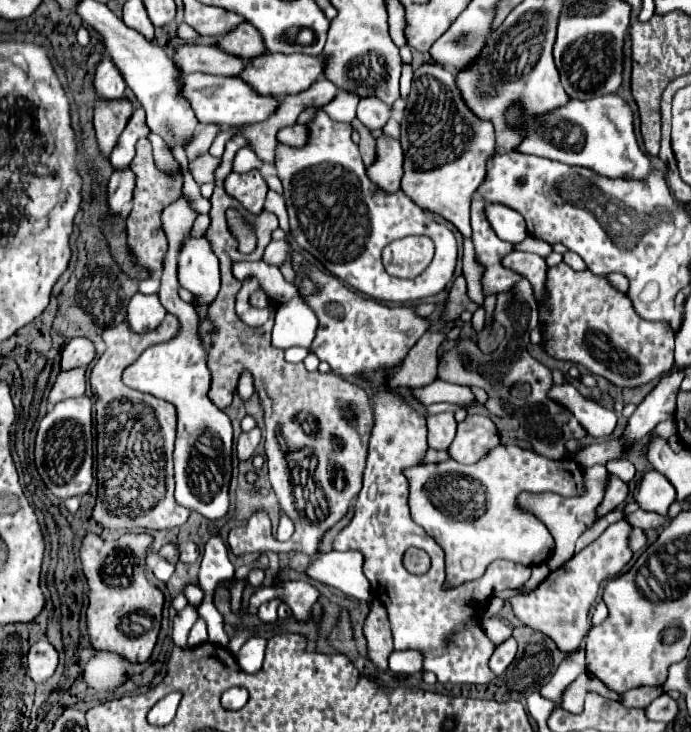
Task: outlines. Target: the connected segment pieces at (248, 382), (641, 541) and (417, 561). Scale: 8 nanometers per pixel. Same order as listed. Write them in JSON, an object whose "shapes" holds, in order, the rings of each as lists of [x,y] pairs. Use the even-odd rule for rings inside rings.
{"shapes":[[[[243,373],[243,375],[241,375],[241,379],[239,379],[239,387],[237,387],[237,393],[239,393],[241,401],[247,401],[247,399],[255,393],[255,389],[253,389],[253,379],[251,379],[249,373]]],[[[633,527],[629,537],[629,547],[635,553],[640,550],[647,542],[647,537],[643,530]]],[[[411,547],[411,549],[407,549],[405,555],[403,555],[403,565],[405,565],[405,569],[407,569],[409,573],[413,573],[413,575],[423,575],[423,573],[429,571],[431,559],[429,559],[429,555],[427,555],[425,551]]]]}

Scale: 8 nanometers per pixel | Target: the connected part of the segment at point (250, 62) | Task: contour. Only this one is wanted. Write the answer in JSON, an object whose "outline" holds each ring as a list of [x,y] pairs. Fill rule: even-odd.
{"outline":[[[265,53],[261,57],[247,59],[245,69],[241,73],[241,79],[249,81],[249,85],[253,85],[253,89],[257,89],[257,93],[271,95],[271,97],[299,93],[301,89],[307,89],[313,81],[317,81],[321,77],[323,77],[323,57],[309,57],[309,55],[299,55],[299,53],[293,53],[293,55]]]}

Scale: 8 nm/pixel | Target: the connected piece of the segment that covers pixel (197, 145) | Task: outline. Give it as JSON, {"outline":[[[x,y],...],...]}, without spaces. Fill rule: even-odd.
{"outline":[[[201,125],[199,127],[197,135],[193,137],[193,141],[185,149],[189,163],[195,161],[199,155],[205,155],[209,151],[209,147],[211,147],[211,143],[213,143],[213,139],[215,139],[217,133],[219,133],[217,125]]]}

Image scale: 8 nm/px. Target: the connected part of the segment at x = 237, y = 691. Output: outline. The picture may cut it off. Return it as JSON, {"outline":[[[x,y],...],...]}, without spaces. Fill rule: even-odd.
{"outline":[[[231,687],[221,695],[221,705],[223,705],[223,709],[237,711],[247,703],[247,699],[249,699],[249,695],[245,693],[243,687]]]}

